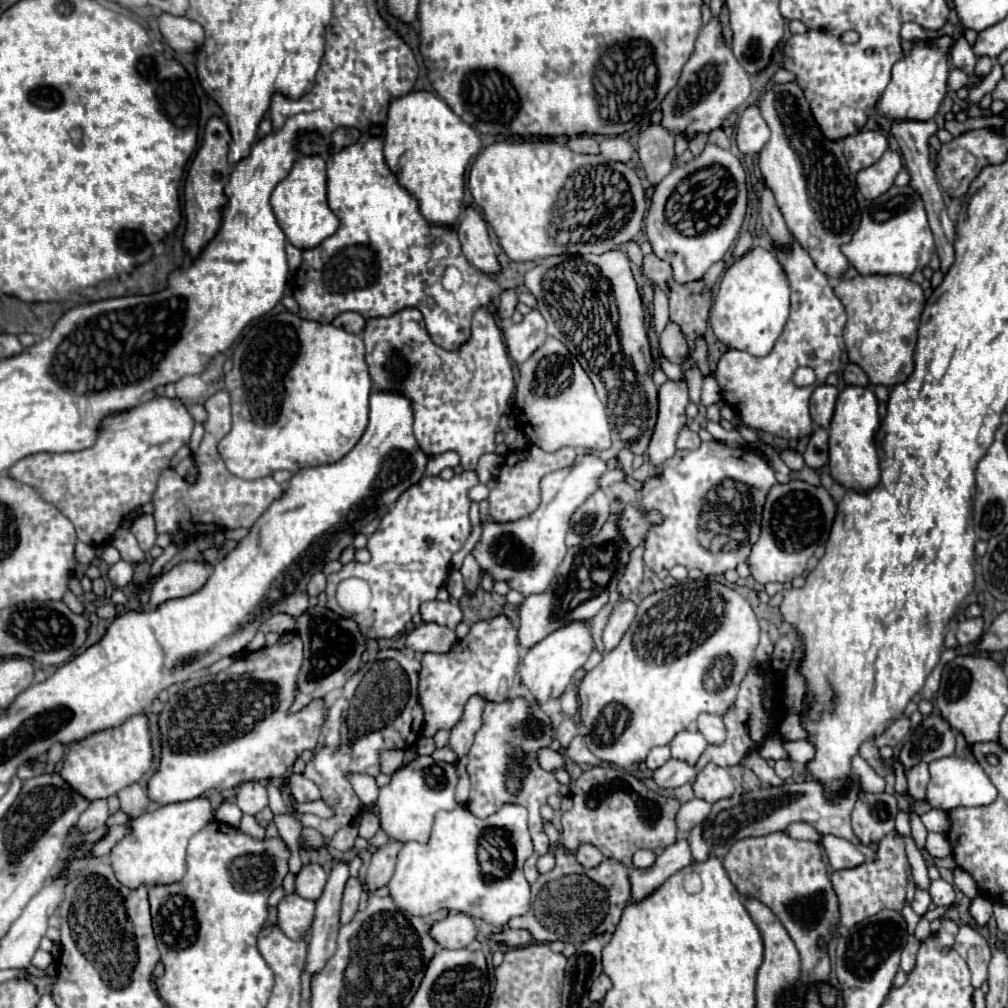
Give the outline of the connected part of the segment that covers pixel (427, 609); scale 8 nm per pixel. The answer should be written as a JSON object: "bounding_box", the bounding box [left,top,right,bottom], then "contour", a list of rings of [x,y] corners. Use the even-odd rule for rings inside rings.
{"bounding_box":[421,601,461,629],"contour":[[[427,601],[421,605],[421,615],[423,621],[433,621],[449,629],[455,629],[455,625],[461,621],[461,609],[457,605],[451,605],[449,601]]]}

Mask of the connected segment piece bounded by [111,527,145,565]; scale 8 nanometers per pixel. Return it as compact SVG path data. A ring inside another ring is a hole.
M119 527L115 533L115 539L111 539L111 545L121 553L121 559L125 559L127 563L143 563L145 561L145 553L141 551L135 535L129 529Z

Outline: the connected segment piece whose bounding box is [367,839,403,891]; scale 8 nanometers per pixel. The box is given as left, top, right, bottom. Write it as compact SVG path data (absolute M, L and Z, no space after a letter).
M389 839L387 845L381 845L373 851L371 863L369 863L369 871L367 871L367 889L373 891L377 887L383 887L389 883L389 877L395 871L395 861L397 861L397 853L401 851L403 843Z

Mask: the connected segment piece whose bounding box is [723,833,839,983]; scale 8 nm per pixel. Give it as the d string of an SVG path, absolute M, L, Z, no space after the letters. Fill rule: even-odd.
M769 833L765 837L749 837L737 841L723 857L723 867L743 897L763 901L783 923L803 963L803 983L829 981L831 967L825 949L819 949L819 939L831 941L831 927L839 923L837 895L821 861L821 849L813 841L797 841L785 833Z

